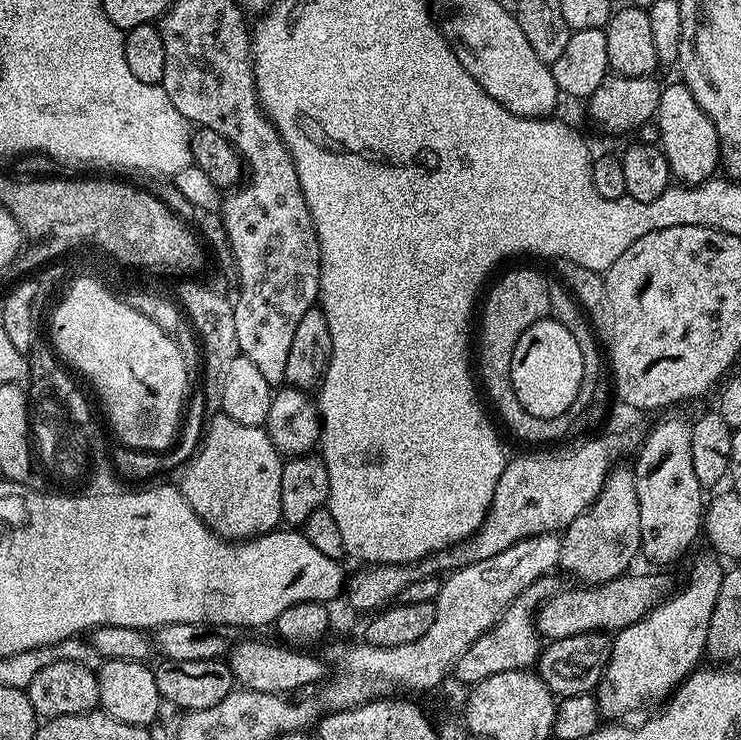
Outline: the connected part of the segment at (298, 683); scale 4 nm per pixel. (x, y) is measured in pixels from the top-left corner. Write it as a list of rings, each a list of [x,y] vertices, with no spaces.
[[[243,640],[233,644],[232,651],[226,657],[228,669],[232,671],[233,681],[241,689],[279,696],[292,694],[288,692],[296,692],[299,688],[308,688],[311,684],[318,683],[317,685],[319,685],[325,679],[324,664],[316,656],[295,652],[292,649],[295,647],[285,646],[280,642],[270,644],[266,640]]]

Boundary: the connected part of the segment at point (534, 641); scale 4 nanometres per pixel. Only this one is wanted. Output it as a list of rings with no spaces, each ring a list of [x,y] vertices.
[[[551,575],[539,576],[533,584],[526,586],[522,594],[512,601],[507,612],[497,620],[495,626],[483,632],[471,646],[458,658],[454,669],[457,676],[465,686],[481,684],[486,678],[494,674],[507,672],[522,672],[531,669],[540,658],[542,637],[536,630],[536,610],[538,605],[555,596],[558,585],[552,581]]]

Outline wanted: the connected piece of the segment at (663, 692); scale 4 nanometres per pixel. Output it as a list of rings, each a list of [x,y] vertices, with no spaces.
[[[707,555],[693,562],[688,572],[688,586],[678,588],[658,607],[634,622],[634,626],[626,626],[611,637],[610,662],[600,687],[594,692],[603,717],[624,718],[627,712],[636,712],[643,704],[663,701],[696,671],[703,661],[700,659],[705,659],[710,616],[714,614],[714,602],[718,602],[718,590],[725,574],[725,569],[720,568],[721,561],[715,555]]]

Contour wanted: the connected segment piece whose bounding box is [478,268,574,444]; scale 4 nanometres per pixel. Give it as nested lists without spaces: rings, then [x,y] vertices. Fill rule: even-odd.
[[[516,268],[508,272],[492,289],[487,289],[482,300],[484,313],[478,316],[478,332],[480,328],[480,368],[478,364],[478,380],[482,385],[482,392],[492,399],[500,420],[520,440],[528,444],[548,444],[551,440],[560,440],[571,428],[574,422],[567,414],[555,416],[547,420],[538,418],[518,402],[518,394],[514,394],[514,382],[510,378],[510,362],[514,358],[514,346],[518,346],[518,338],[534,322],[545,319],[551,313],[550,284],[544,281],[540,272],[532,268]],[[485,299],[485,300],[484,300]],[[484,383],[484,384],[483,384]],[[485,392],[485,393],[484,393]]]

